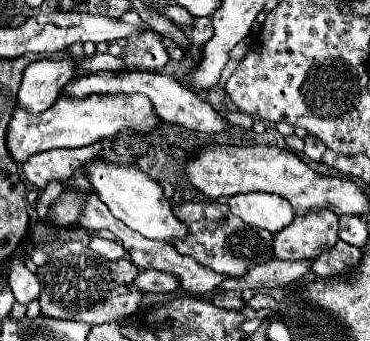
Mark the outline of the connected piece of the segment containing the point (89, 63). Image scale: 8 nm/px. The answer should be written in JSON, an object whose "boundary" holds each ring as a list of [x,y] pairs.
{"boundary":[[[96,54],[94,58],[84,58],[80,64],[74,66],[74,70],[88,70],[88,72],[98,72],[98,70],[120,70],[124,68],[124,60],[118,60],[110,54]]]}

